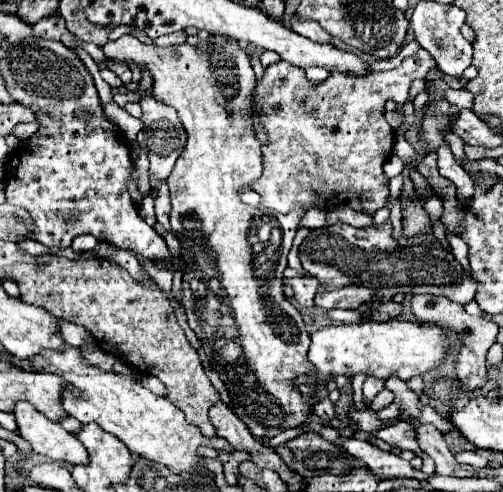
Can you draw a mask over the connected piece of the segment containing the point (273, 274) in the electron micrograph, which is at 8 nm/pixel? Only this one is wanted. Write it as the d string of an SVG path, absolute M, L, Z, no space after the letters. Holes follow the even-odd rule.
M131 34L109 40L101 50L109 60L125 66L135 62L141 72L147 70L153 78L155 98L177 110L189 136L183 154L167 178L173 206L169 220L183 250L183 306L187 312L187 322L201 340L205 356L215 356L217 372L233 398L233 412L249 426L255 438L273 438L287 428L301 426L311 412L311 406L319 398L327 396L325 388L319 388L315 396L301 396L293 386L293 380L299 374L313 372L307 360L311 340L305 330L305 322L299 310L283 294L287 254L305 210L293 208L291 216L275 212L273 220L267 210L261 212L261 208L247 206L241 200L241 188L251 186L257 178L261 178L261 144L255 138L249 116L249 96L255 88L255 74L245 50L241 50L239 44L227 36L211 36L209 42L201 42L199 48L193 48L189 44L147 46ZM261 228L269 228L265 230L269 232L265 238L261 238ZM271 230L275 232L273 242L269 242Z

